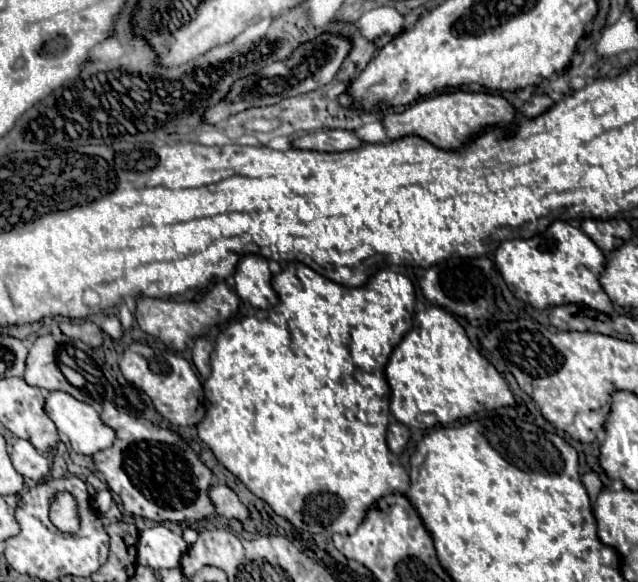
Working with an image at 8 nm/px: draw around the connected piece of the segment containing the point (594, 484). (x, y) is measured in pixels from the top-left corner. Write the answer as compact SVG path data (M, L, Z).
M588 472L582 476L582 482L588 492L591 502L594 502L602 488L599 476L595 472Z

